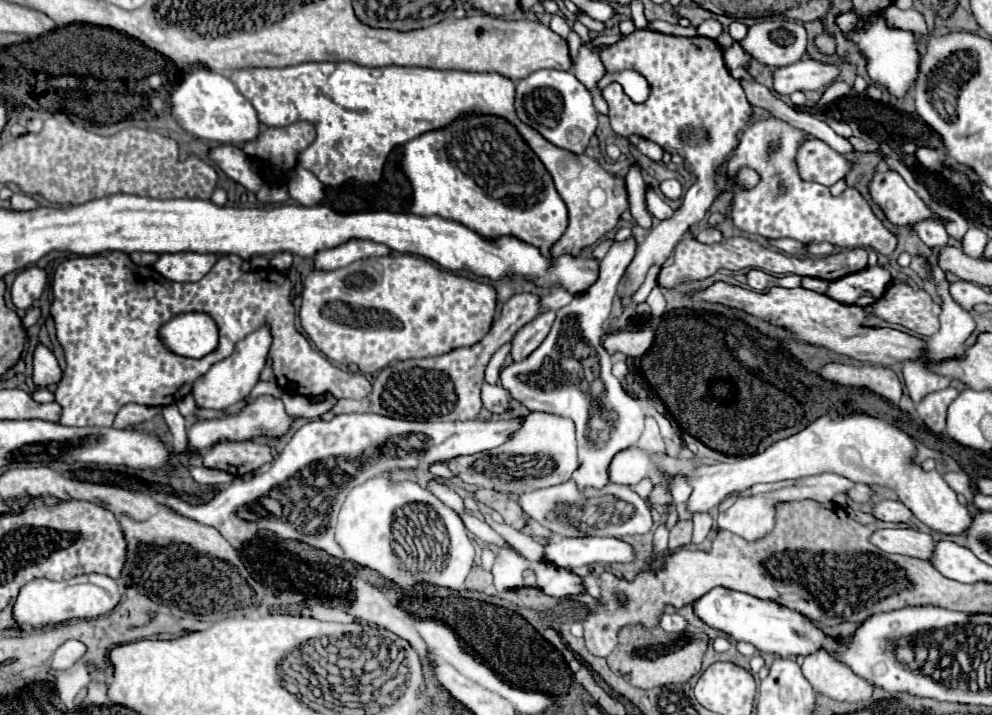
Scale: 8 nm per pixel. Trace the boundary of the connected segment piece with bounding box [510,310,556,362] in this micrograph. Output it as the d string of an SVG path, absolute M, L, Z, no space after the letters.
M554 310L544 312L516 332L512 342L512 352L510 352L516 362L522 362L522 358L528 358L544 342L554 318L556 318Z

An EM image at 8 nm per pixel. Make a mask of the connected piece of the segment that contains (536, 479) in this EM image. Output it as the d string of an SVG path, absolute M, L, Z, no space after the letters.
M532 412L524 418L524 424L514 434L514 438L498 448L498 454L482 452L474 456L460 456L450 460L448 466L466 484L492 488L504 494L524 494L568 482L572 478L572 472L578 468L574 422L556 414Z

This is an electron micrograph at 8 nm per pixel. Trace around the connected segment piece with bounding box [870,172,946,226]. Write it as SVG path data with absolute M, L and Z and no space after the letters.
M880 172L870 184L872 198L882 206L888 220L896 226L916 226L922 220L934 220L944 224L944 218L936 218L926 200L922 200L898 172Z

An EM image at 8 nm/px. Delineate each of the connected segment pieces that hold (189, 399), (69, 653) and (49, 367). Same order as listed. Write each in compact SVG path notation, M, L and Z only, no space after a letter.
M186 396L178 402L178 408L180 408L180 414L184 418L194 418L194 414L198 412L198 404L194 402L194 396Z
M68 640L66 644L62 644L54 658L52 658L52 668L56 670L64 670L64 668L70 668L74 662L78 662L86 652L86 646L78 640Z
M38 346L34 352L34 384L38 388L46 388L50 384L58 384L62 380L62 370L58 360L46 346Z

